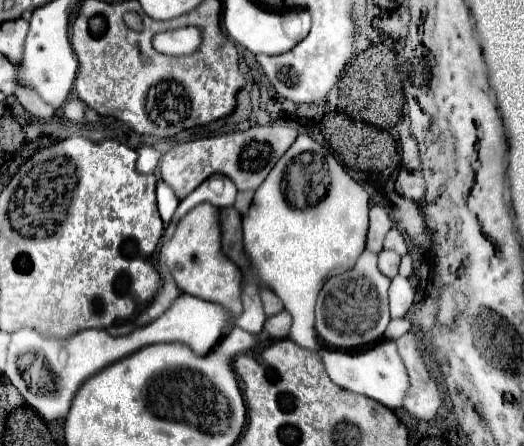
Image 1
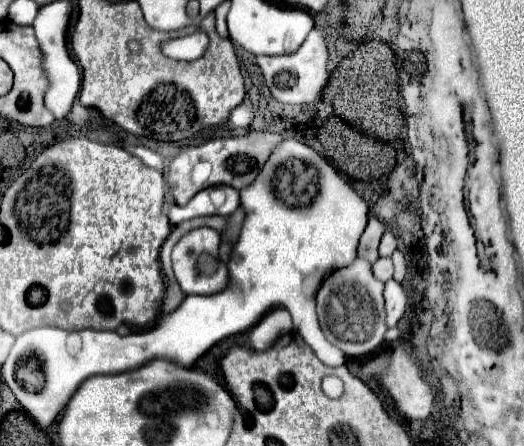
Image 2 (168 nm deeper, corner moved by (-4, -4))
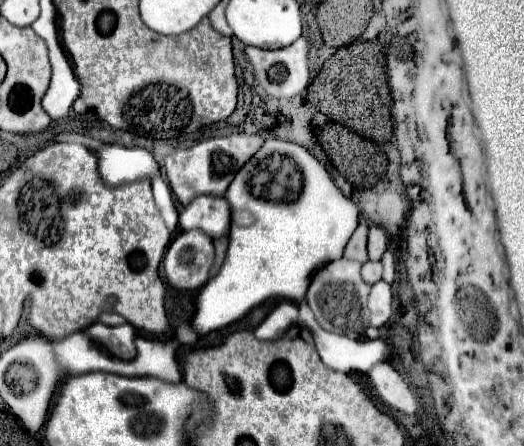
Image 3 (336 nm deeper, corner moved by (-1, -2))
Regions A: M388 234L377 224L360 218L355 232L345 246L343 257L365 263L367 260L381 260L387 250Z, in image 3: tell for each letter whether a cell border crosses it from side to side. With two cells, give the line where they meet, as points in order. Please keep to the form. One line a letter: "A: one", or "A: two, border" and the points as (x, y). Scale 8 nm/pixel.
A: two, border (369, 222), (367, 224), (366, 236), (366, 249), (369, 259)

